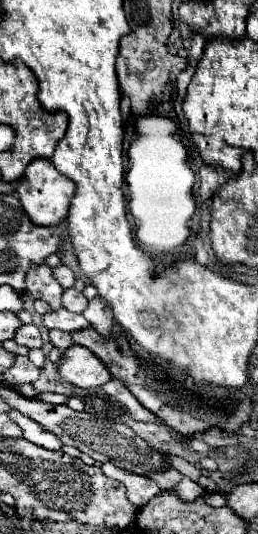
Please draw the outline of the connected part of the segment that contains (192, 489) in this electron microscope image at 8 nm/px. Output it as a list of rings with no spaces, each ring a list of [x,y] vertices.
[[[182,477],[180,483],[174,487],[174,493],[176,493],[178,499],[182,499],[182,501],[196,501],[198,497],[204,495],[204,489],[202,489],[198,483],[194,483],[192,479]]]

